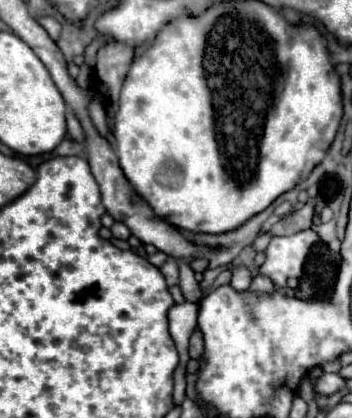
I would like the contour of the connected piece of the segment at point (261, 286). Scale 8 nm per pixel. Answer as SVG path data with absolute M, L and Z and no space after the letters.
M262 274L254 276L254 280L252 280L252 284L250 284L250 290L254 290L254 292L260 292L260 294L272 292L274 288L276 288L276 286L270 282L270 278L266 278L266 276L262 276Z

